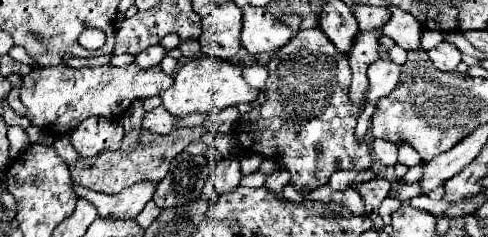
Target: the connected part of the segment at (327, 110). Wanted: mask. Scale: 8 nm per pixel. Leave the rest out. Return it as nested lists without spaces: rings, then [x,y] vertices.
[[[301,29],[285,47],[281,47],[267,65],[269,79],[267,79],[267,101],[241,115],[237,139],[245,153],[261,153],[267,159],[279,161],[283,167],[291,171],[291,185],[295,187],[309,187],[315,189],[329,181],[331,173],[337,169],[367,169],[371,167],[369,147],[355,139],[353,129],[357,117],[363,111],[361,107],[353,107],[349,103],[349,83],[351,83],[351,69],[349,57],[329,41],[329,37],[321,29]]]

